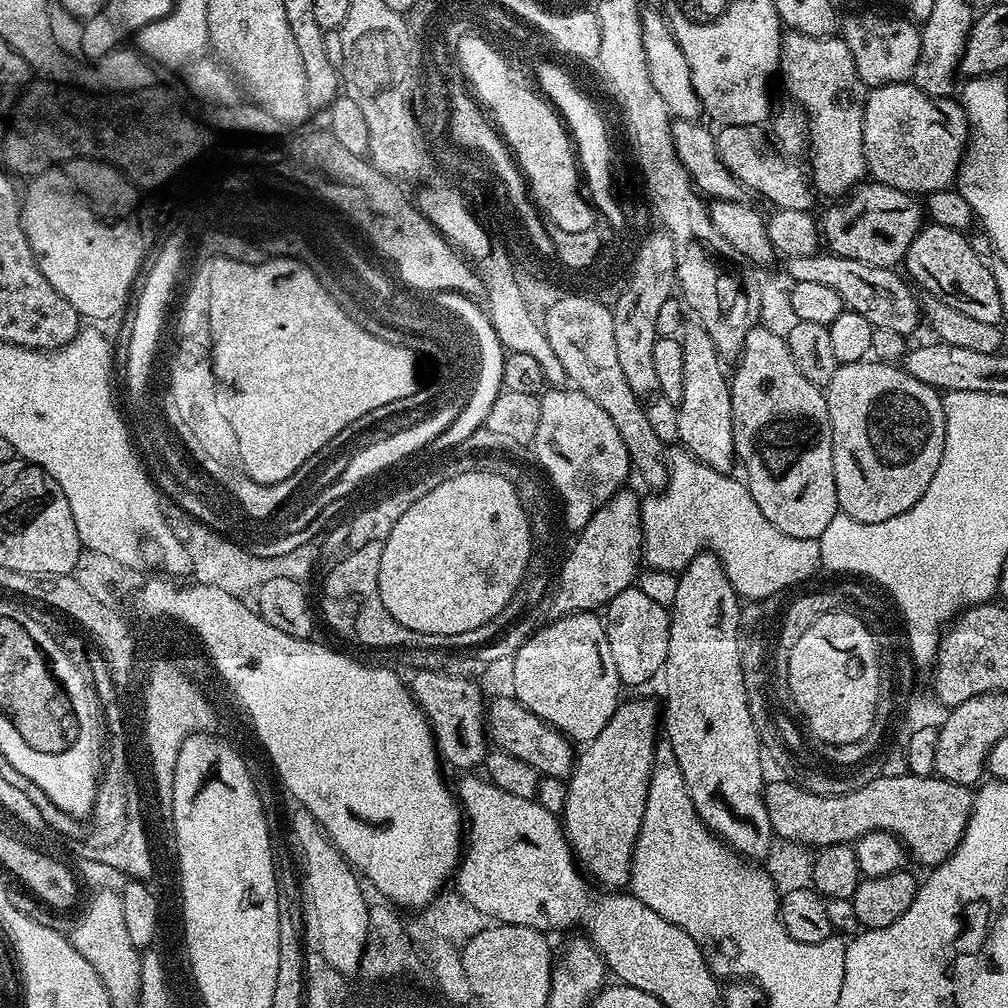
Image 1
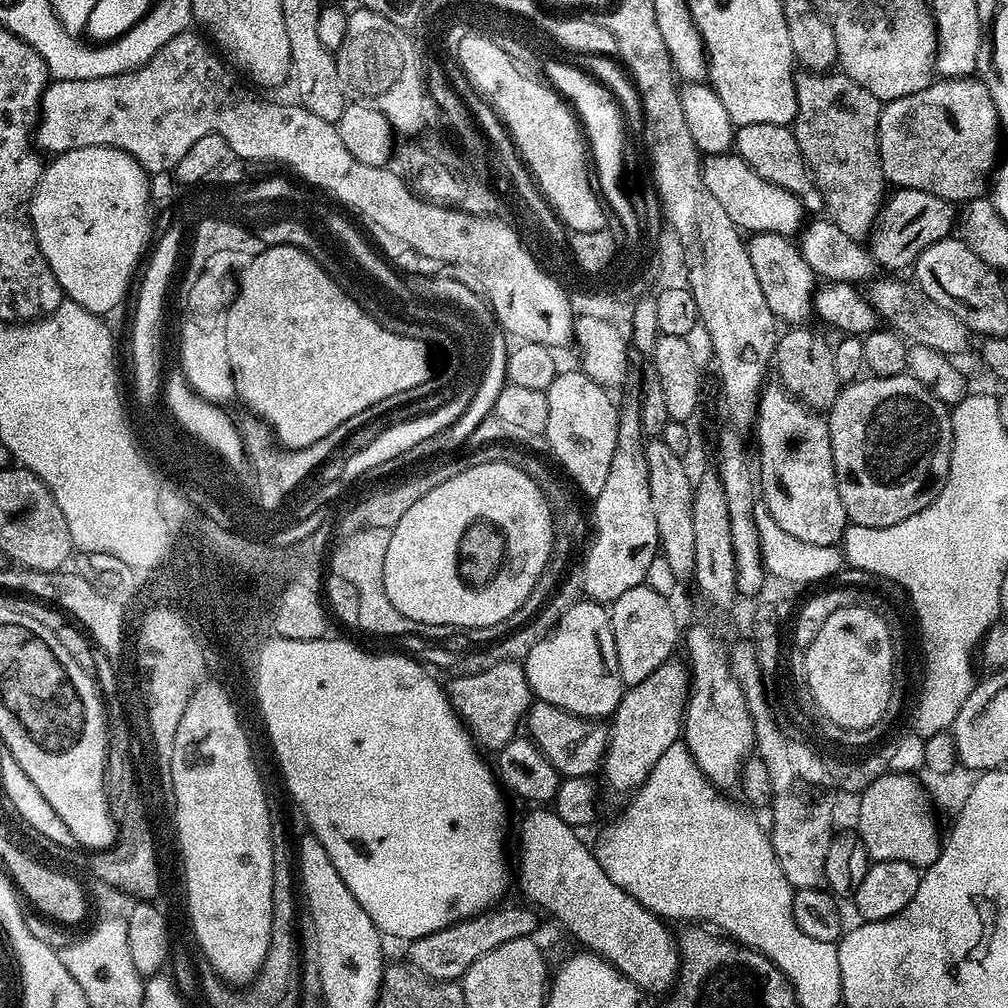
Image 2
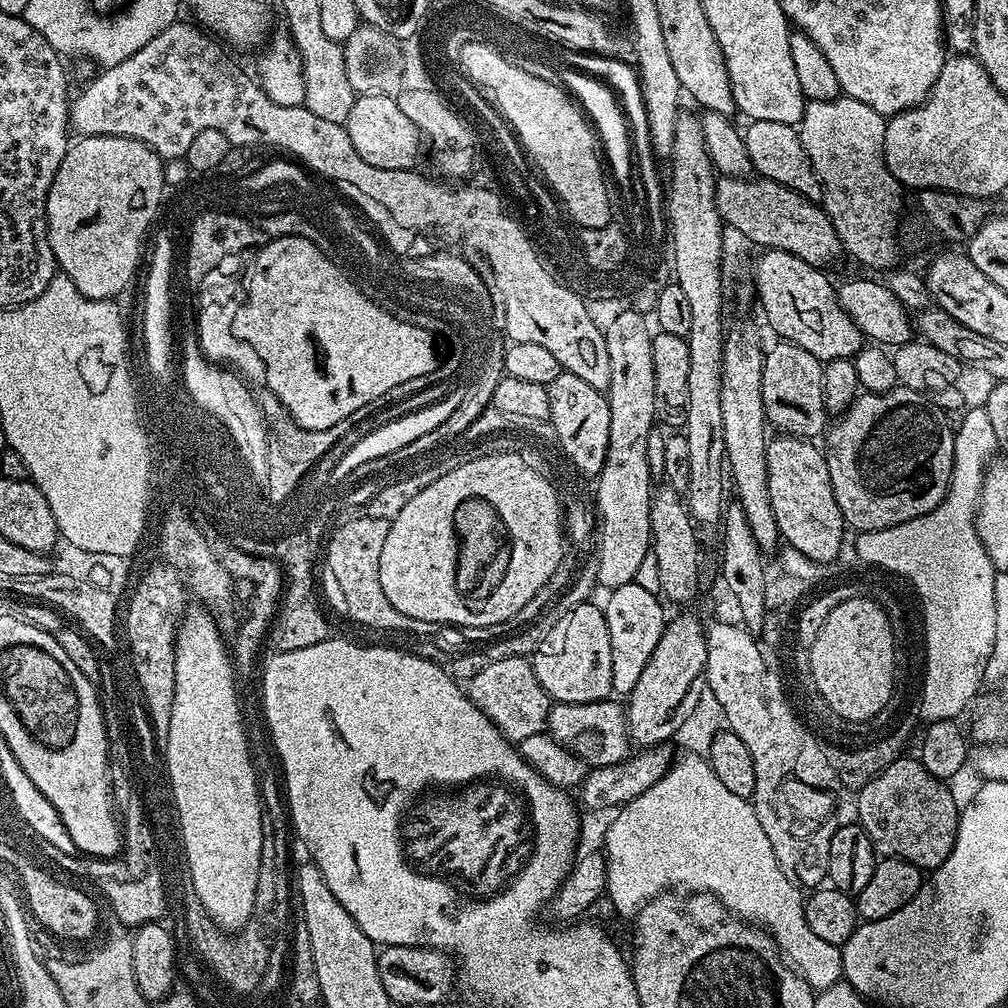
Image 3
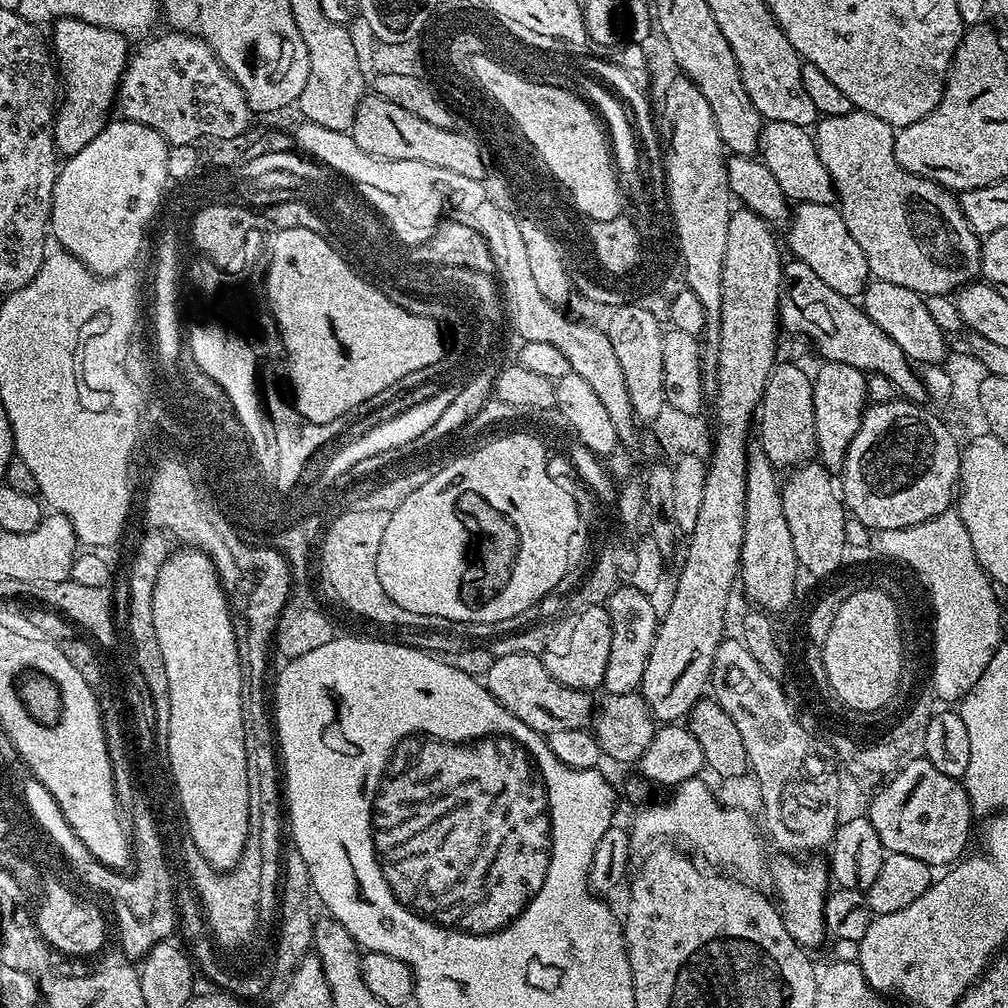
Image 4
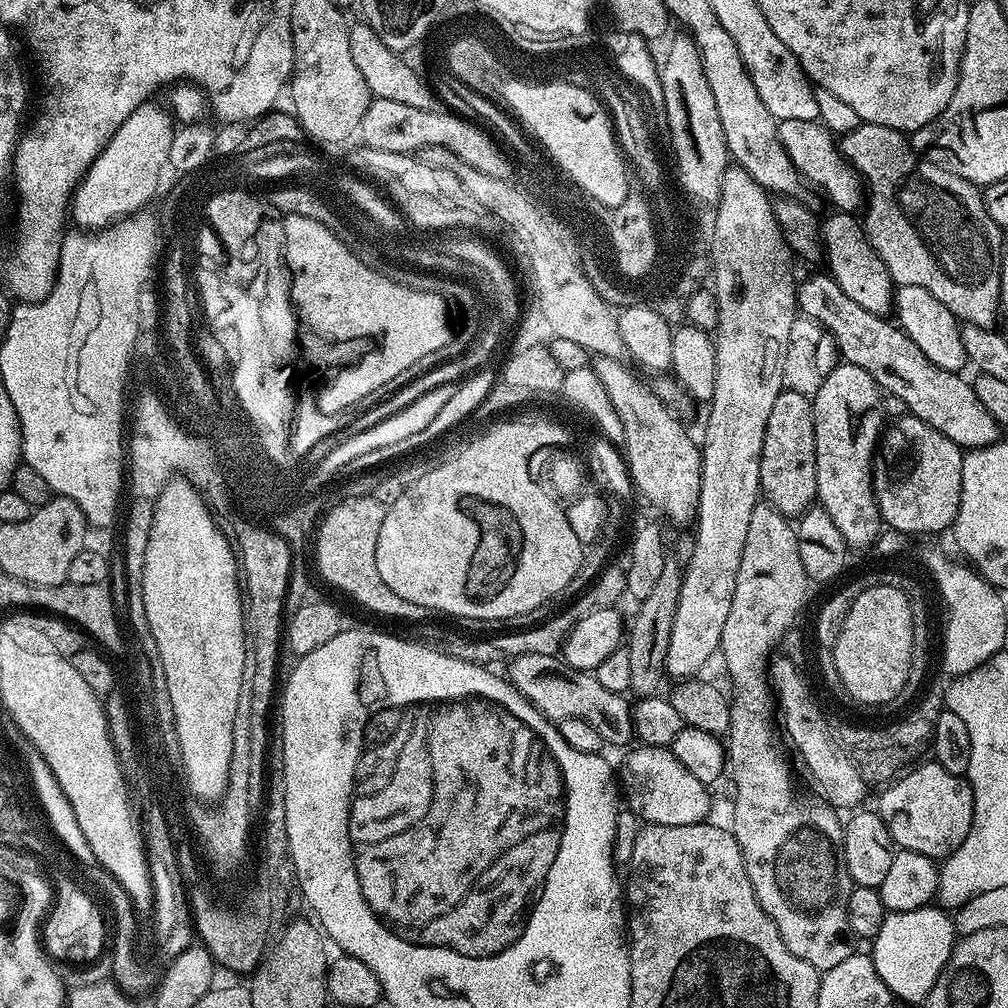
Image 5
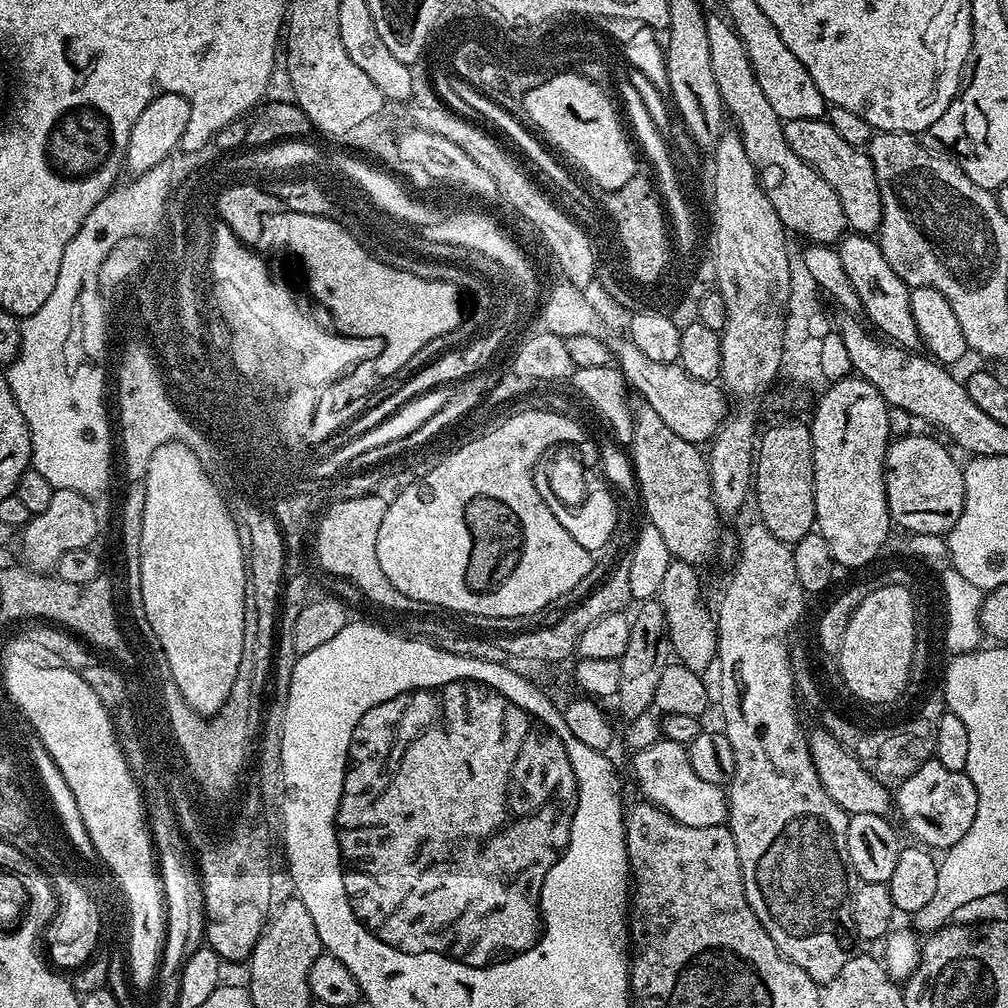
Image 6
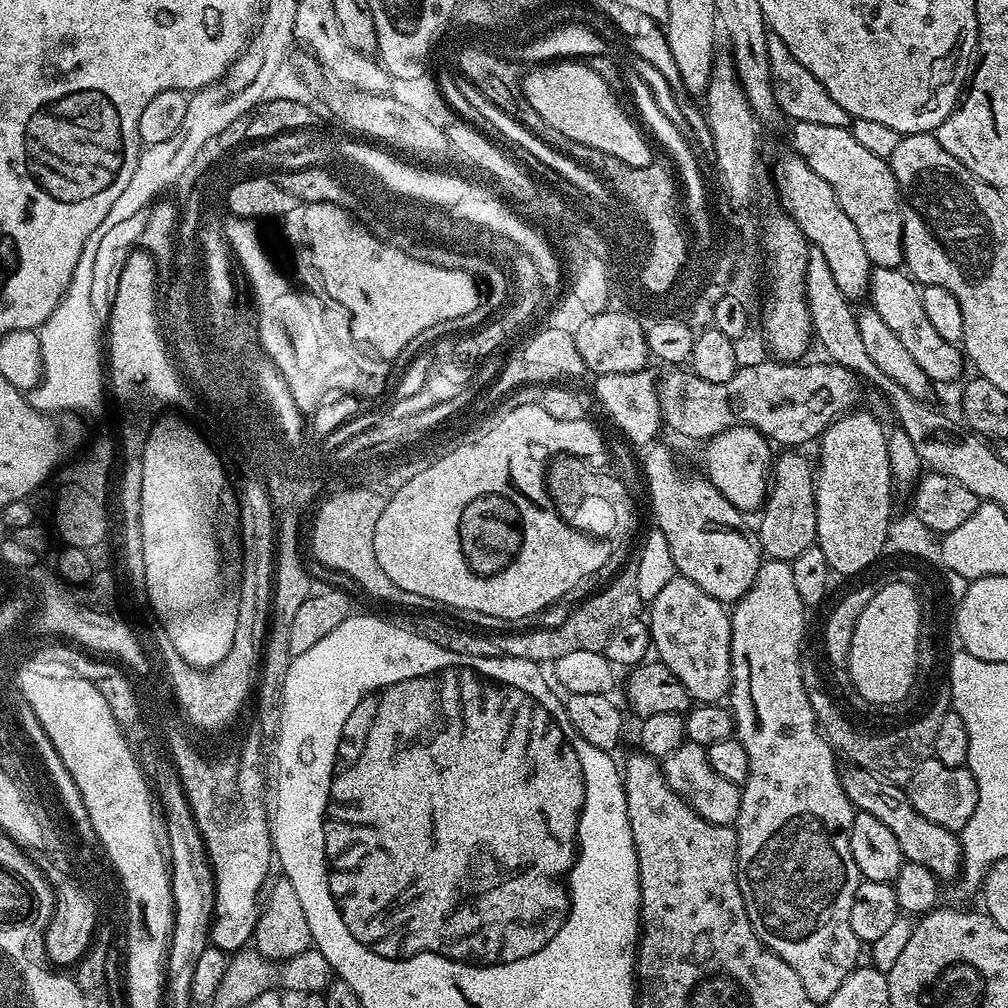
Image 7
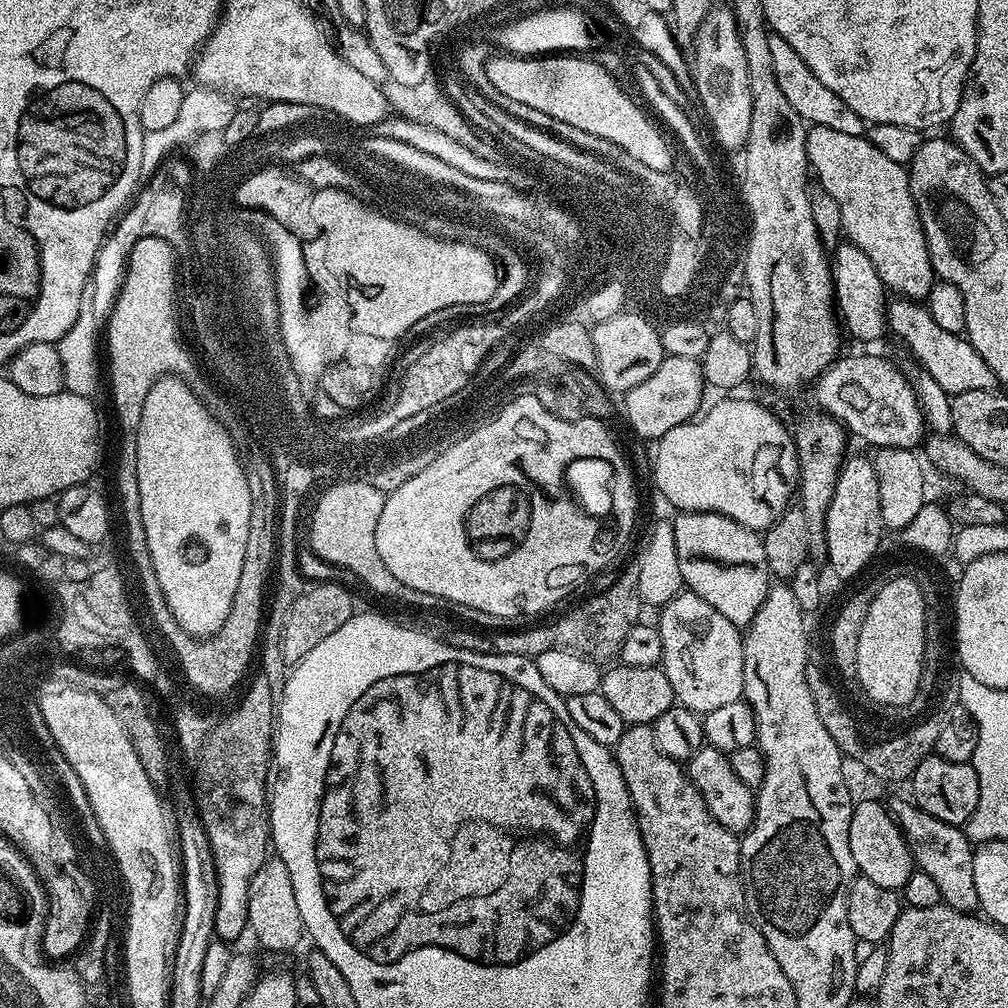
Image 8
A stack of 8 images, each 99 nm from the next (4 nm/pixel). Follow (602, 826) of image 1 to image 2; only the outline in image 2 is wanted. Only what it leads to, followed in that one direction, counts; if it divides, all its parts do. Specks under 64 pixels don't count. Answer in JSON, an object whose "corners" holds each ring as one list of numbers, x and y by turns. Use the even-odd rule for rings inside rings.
{"corners":[[667,660,650,674,650,678,623,689,616,711,610,717,608,746,602,761,602,773,610,791,635,793,646,782,650,770,654,770,658,758,677,747,682,736,690,683,687,667,678,660]]}

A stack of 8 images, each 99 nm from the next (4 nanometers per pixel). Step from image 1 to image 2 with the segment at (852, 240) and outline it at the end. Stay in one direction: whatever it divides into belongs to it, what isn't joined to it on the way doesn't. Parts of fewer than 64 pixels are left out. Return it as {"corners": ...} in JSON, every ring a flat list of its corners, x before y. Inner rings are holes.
{"corners":[[896,188,893,193,893,196,891,193,880,205,880,213,876,216,876,221,872,223,872,231,866,240,866,248,881,269,911,269,915,265,918,254,926,246,939,240,949,239,953,235,958,224,958,212,953,201,938,198,926,190]]}

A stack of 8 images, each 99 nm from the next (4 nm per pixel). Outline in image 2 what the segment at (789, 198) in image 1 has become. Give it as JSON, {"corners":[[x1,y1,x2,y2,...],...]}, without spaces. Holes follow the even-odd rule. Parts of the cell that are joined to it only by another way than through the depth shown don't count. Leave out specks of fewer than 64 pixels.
{"corners":[[758,122,757,124,742,124,735,129,735,155,740,156,766,182,780,186,804,203,805,209,812,214,824,212,824,199,816,189,816,181,808,170,808,163,804,160,802,150,798,150,798,142,791,127,787,124,771,124]]}

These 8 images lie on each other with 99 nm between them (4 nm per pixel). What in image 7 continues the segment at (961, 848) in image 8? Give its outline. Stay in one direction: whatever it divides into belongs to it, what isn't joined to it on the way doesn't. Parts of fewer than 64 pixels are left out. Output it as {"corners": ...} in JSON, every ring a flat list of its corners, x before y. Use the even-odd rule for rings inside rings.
{"corners":[[852,766,849,769,849,772,843,773,842,779,846,798,850,798,852,807,857,812,865,812,878,818,878,822,883,822,890,829,890,834,894,834,898,850,902,850,905,861,926,866,926,870,930,870,930,874,934,874,941,882,955,881,964,863,959,835,953,829,938,826,938,822,930,822,930,818,918,814,918,810,914,810,912,799,901,785,865,768]]}

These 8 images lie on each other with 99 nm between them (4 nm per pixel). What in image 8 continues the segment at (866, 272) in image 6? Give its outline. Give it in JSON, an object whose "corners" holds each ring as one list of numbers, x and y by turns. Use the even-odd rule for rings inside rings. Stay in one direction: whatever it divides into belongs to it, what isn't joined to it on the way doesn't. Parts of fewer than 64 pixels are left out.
{"corners":[[893,299,888,306,888,328,912,351,915,363,928,371,950,397,966,390,993,390,997,387,994,370,986,366,982,354,974,350,972,343,962,338,961,333,942,330,942,326,930,318,927,307,917,301]]}

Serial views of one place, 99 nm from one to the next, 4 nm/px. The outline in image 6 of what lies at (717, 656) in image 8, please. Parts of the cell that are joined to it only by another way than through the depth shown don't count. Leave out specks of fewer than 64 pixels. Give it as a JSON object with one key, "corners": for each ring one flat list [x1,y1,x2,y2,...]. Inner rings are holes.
{"corners":[[672,559,670,566,666,566,666,575,662,578,662,586,658,597,659,604,665,612,665,626,668,628,668,642,675,659,685,664,690,670,704,674,708,667,713,667,716,658,716,622,713,613,708,612,704,605,704,596,700,593,700,576,697,565,687,564,681,560]]}

